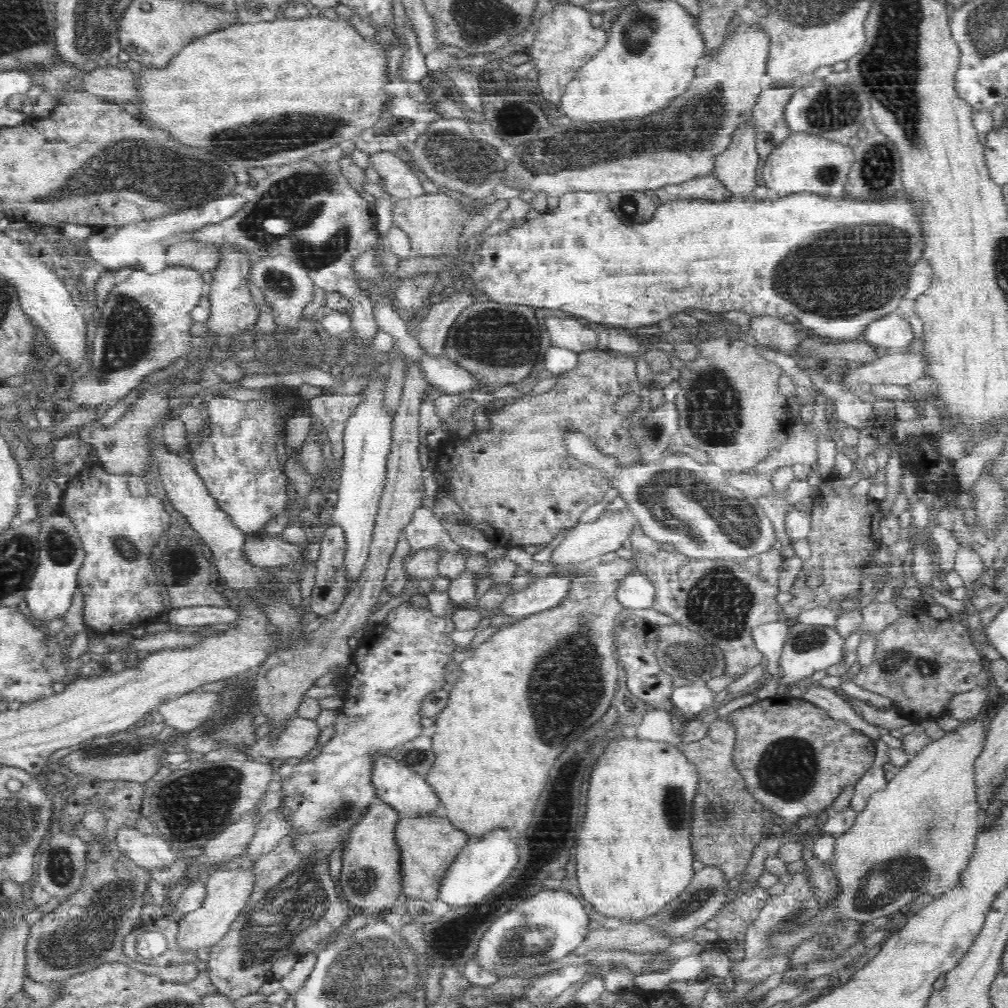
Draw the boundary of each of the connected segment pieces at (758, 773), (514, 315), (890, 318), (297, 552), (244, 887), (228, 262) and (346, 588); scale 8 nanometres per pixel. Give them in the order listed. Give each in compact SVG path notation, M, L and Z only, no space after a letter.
M786 694L775 695L772 698L758 700L755 703L737 709L731 712L726 718L725 722L736 728L736 738L733 747L733 761L736 770L741 774L744 781L745 788L748 792L768 811L770 820L781 822L784 826L791 826L797 823L800 819L806 816L820 815L823 811L831 811L834 799L846 788L846 786L854 785L857 780L862 778L864 773L872 768L875 760L875 743L874 740L866 736L864 733L832 718L824 709L820 709L815 704L805 701L804 699L794 698Z
M478 300L462 310L456 322L452 324L445 340L444 357L464 368L476 382L484 382L488 388L502 384L515 384L518 380L525 380L534 367L534 362L540 352L540 330L536 316L528 306L508 306L498 302Z
M896 311L872 323L861 337L882 352L900 351L914 341L911 324Z
M248 536L244 546L248 561L256 566L283 567L292 564L304 556L301 546L285 542L280 536L261 537Z
M216 870L205 879L206 898L192 912L186 913L178 922L177 943L180 951L207 950L228 932L240 911L246 906L247 900L254 890L254 873L250 871Z
M217 245L219 265L213 273L213 280L208 285L207 297L211 304L211 313L205 322L208 332L214 336L236 336L244 333L256 324L259 309L252 301L250 289L246 286L251 274L250 258L240 249L231 246Z
M329 523L321 538L320 554L315 562L315 584L312 587L309 604L311 610L318 616L332 616L340 606L344 606L344 600L352 592L354 580L348 578L348 570L345 565L347 550L346 534L343 527Z

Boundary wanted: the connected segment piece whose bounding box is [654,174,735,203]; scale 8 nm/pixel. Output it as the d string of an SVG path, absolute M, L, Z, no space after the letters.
M716 174L696 177L682 184L668 185L654 191L662 203L673 199L700 198L712 202L722 202L735 198L728 192L722 182L716 178Z

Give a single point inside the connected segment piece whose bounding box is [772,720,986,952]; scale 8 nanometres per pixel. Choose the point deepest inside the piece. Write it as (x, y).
(913, 838)

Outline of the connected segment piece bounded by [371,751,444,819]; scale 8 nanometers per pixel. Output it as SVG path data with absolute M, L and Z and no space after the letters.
M378 751L372 758L372 786L376 789L378 801L392 806L399 813L400 819L426 816L430 812L432 815L443 815L444 809L441 808L432 787L426 783L425 777L420 776L407 764L392 759L382 751Z

